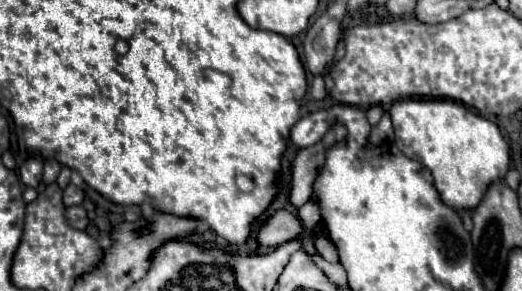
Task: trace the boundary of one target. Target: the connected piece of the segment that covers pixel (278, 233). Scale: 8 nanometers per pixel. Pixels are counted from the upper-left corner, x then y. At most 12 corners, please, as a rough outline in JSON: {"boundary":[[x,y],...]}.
{"boundary":[[275,211],[257,229],[261,247],[279,247],[301,235],[299,219]]}

